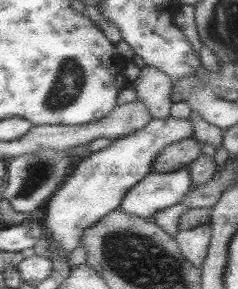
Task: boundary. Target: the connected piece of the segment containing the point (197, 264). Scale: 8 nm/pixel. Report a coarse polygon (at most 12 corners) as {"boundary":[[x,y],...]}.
{"boundary":[[209,223],[174,238],[184,259],[201,269],[211,238]]}

